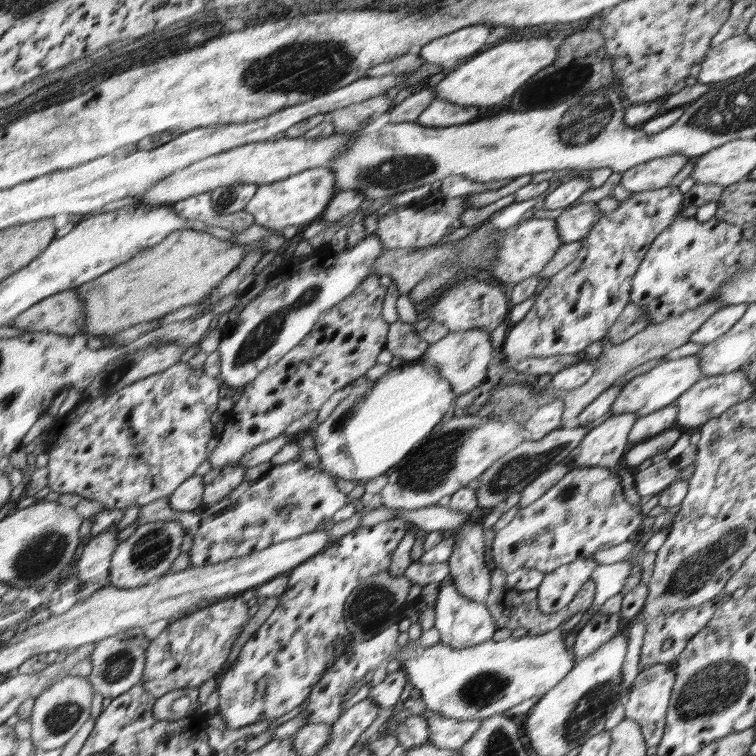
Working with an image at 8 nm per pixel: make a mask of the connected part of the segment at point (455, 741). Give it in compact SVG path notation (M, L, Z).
M424 710L420 716L429 724L429 744L448 750L462 749L482 726L482 721L451 719L428 710Z

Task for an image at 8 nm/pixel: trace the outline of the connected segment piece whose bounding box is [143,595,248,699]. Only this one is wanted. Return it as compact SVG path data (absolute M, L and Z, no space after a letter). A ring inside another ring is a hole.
M240 595L222 598L216 603L202 606L180 618L171 620L168 626L152 640L146 654L147 670L143 685L158 699L172 690L199 688L206 680L214 678L226 662L230 648L248 620L248 603Z

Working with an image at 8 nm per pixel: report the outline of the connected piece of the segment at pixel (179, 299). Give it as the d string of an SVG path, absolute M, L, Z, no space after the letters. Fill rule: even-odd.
M183 229L171 233L162 243L144 250L131 262L126 262L111 273L104 274L104 277L78 288L80 297L86 301L88 311L88 320L83 332L88 336L98 336L107 340L133 326L152 322L188 304L202 302L210 294L210 290L216 289L228 274L233 273L243 263L243 258L247 254L246 249L246 244L220 240L200 229Z

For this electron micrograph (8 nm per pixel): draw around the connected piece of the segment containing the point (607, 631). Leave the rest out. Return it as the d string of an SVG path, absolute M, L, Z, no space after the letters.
M619 614L594 615L582 630L578 631L576 641L572 646L576 661L580 661L596 649L606 644L618 632L621 619Z

